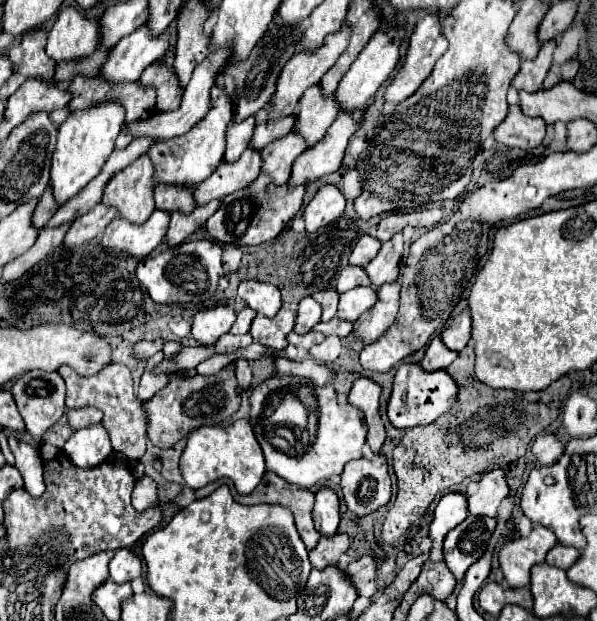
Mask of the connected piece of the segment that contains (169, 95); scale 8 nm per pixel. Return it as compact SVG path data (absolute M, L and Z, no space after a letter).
M154 61L144 69L140 83L144 87L154 87L158 93L156 109L158 111L174 111L180 107L182 101L182 83L178 81L178 75L174 73L174 67L168 65L166 61Z

